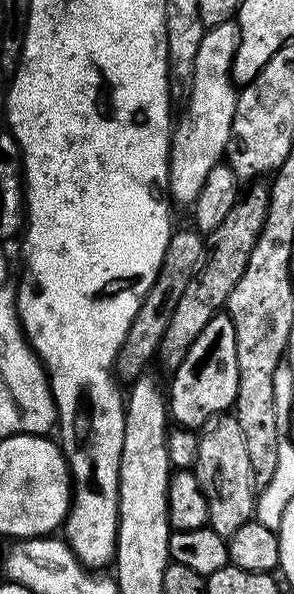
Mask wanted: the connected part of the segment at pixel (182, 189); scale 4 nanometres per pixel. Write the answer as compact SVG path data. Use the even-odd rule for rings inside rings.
M228 20L205 30L196 53L190 80L190 97L184 117L175 124L168 161L169 196L176 202L193 204L210 170L225 158L232 135L237 90L231 78L233 55L237 49L239 26Z

